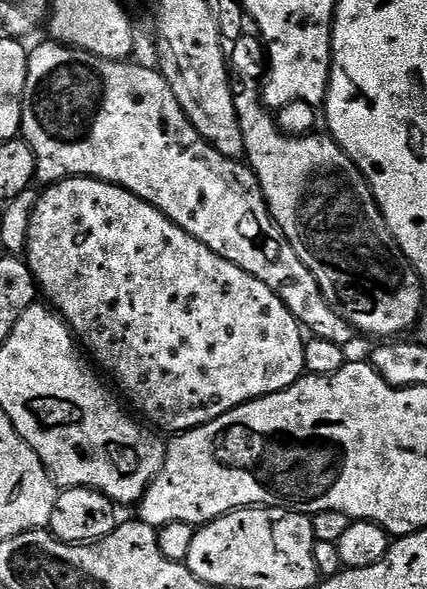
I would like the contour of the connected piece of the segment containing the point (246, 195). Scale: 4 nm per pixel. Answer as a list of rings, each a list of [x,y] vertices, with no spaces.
[[[45,42],[40,44],[35,51],[31,50],[28,55],[26,88],[22,98],[22,130],[20,132],[21,138],[25,139],[36,157],[36,179],[39,184],[42,182],[42,185],[49,185],[58,183],[62,179],[75,177],[93,177],[102,179],[106,183],[114,183],[117,187],[123,187],[124,190],[131,191],[136,197],[148,201],[153,207],[160,209],[177,227],[184,229],[184,233],[188,233],[192,237],[196,237],[196,241],[208,245],[208,249],[212,249],[212,253],[224,257],[224,261],[232,261],[232,265],[244,269],[244,273],[252,273],[252,277],[264,281],[264,285],[268,285],[268,289],[272,289],[272,293],[276,293],[276,297],[280,297],[280,301],[284,301],[286,308],[296,316],[299,324],[313,338],[334,342],[336,346],[342,348],[356,338],[354,328],[348,321],[344,321],[344,317],[340,317],[340,313],[336,313],[328,305],[328,301],[322,295],[322,286],[318,284],[316,277],[312,277],[308,265],[304,265],[304,261],[300,261],[296,249],[292,249],[288,237],[284,237],[284,233],[278,227],[278,222],[270,215],[270,206],[266,204],[266,199],[262,195],[262,187],[258,184],[258,178],[254,176],[254,172],[245,162],[224,157],[212,144],[203,139],[200,132],[188,121],[184,109],[180,109],[180,105],[161,71],[153,66],[150,66],[151,68],[137,67],[134,61],[101,59],[87,51],[77,51],[75,47],[68,47],[64,43]]]

